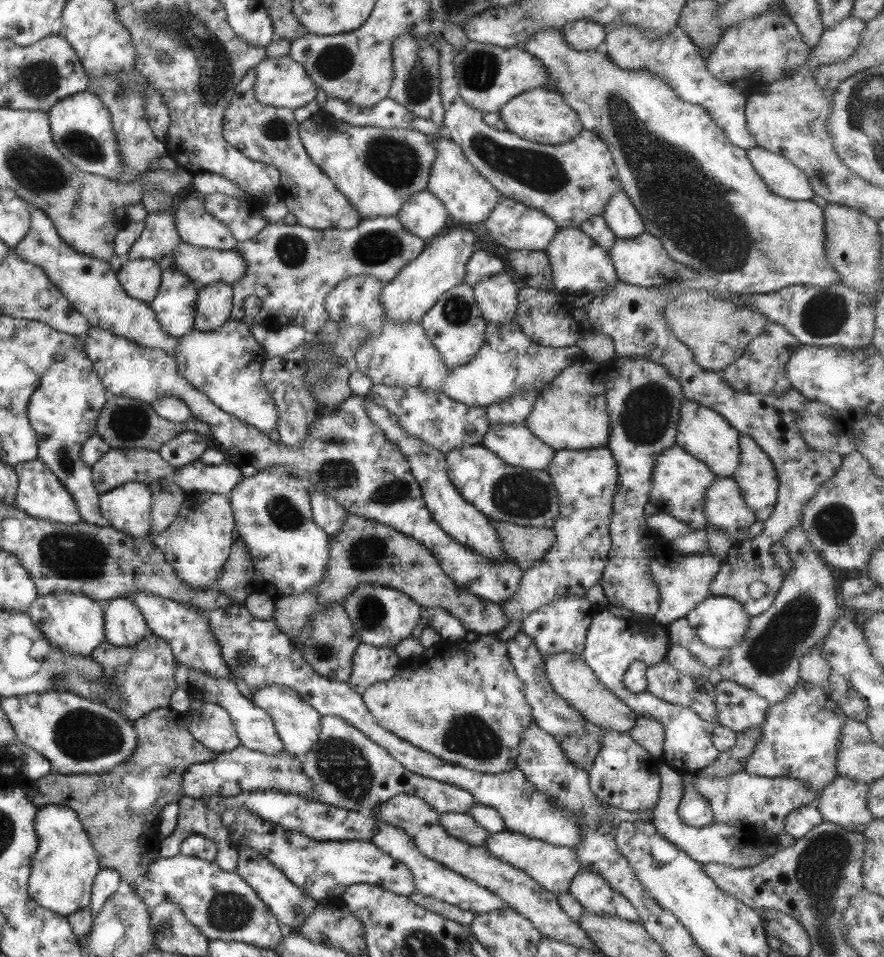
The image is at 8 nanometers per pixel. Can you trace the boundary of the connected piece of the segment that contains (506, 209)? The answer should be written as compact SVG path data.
M502 195L491 208L488 218L484 221L486 234L494 238L500 246L512 250L546 251L550 241L559 232L559 226L545 212L530 208L516 202L513 198Z

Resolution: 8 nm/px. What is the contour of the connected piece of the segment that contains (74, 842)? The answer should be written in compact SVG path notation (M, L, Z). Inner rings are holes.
M57 804L38 807L35 829L39 835L39 848L31 864L26 900L34 902L36 905L43 905L49 911L66 917L89 906L93 891L93 882L102 866L92 847L89 837L90 834L84 830L76 812L72 811L68 806L60 806Z

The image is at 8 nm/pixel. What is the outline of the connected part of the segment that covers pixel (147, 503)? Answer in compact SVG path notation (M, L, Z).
M131 482L101 494L99 507L116 530L141 538L152 534L152 501L148 484Z

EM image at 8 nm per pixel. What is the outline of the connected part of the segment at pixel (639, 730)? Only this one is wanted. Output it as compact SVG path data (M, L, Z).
M637 717L636 724L629 730L629 735L653 757L661 758L664 754L665 726L653 718Z

